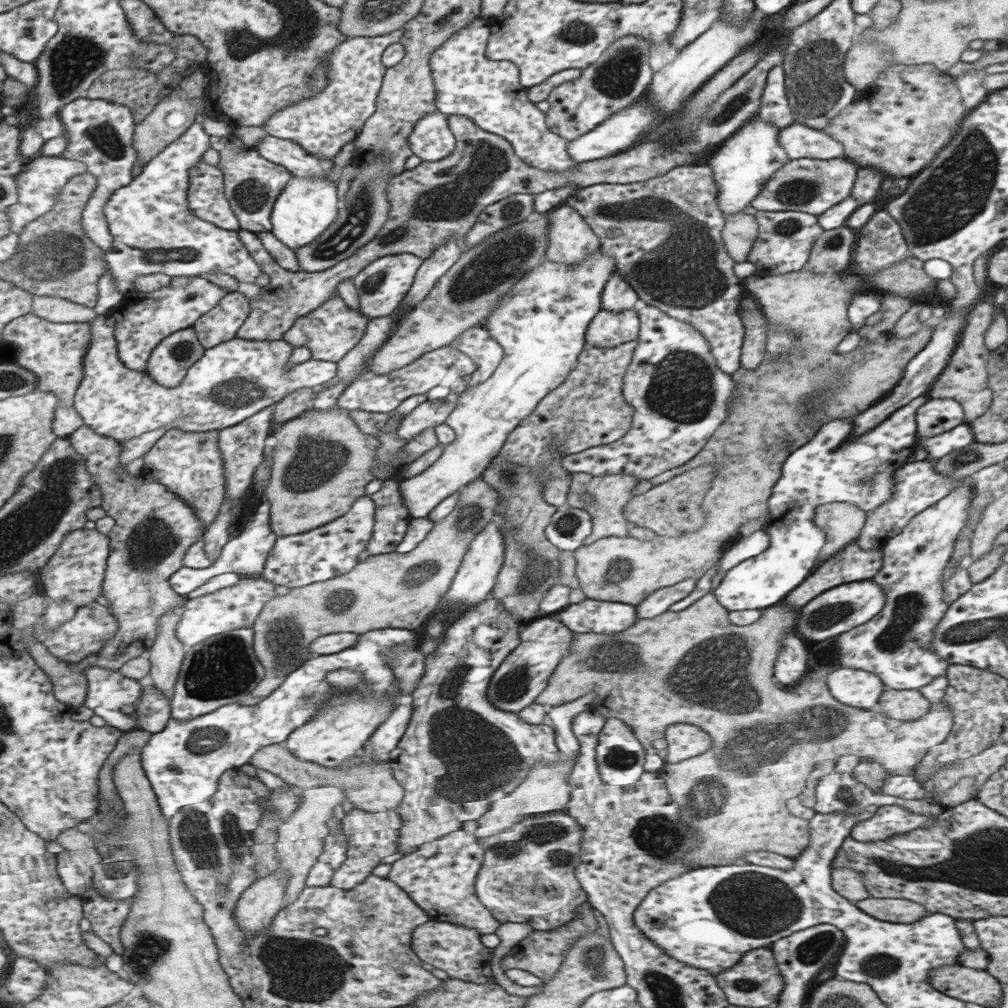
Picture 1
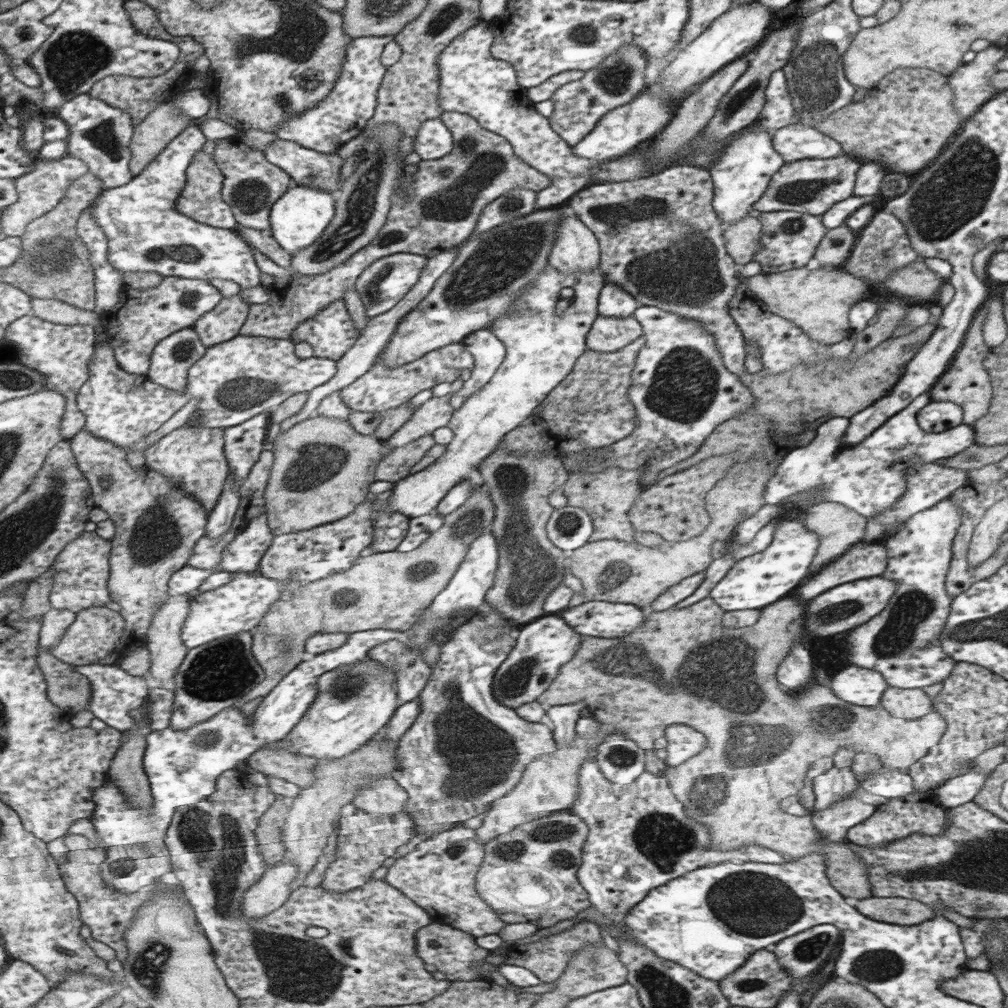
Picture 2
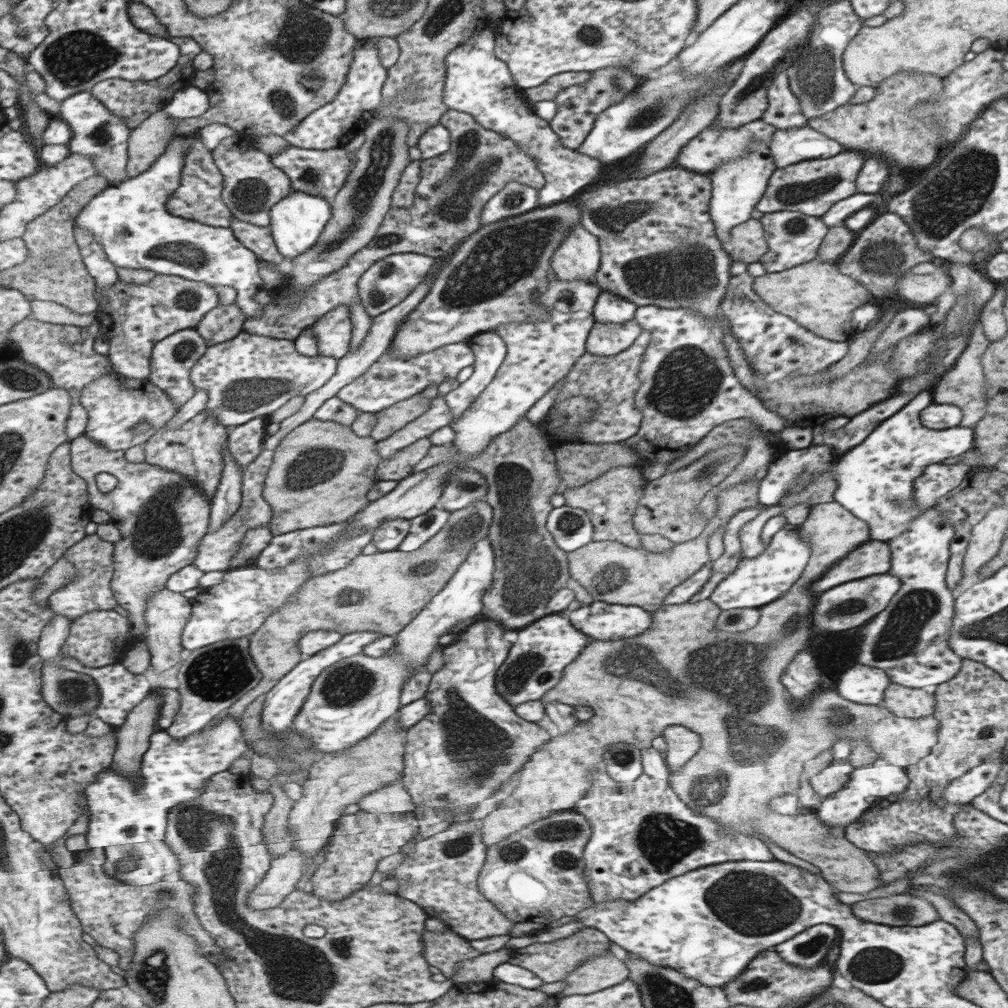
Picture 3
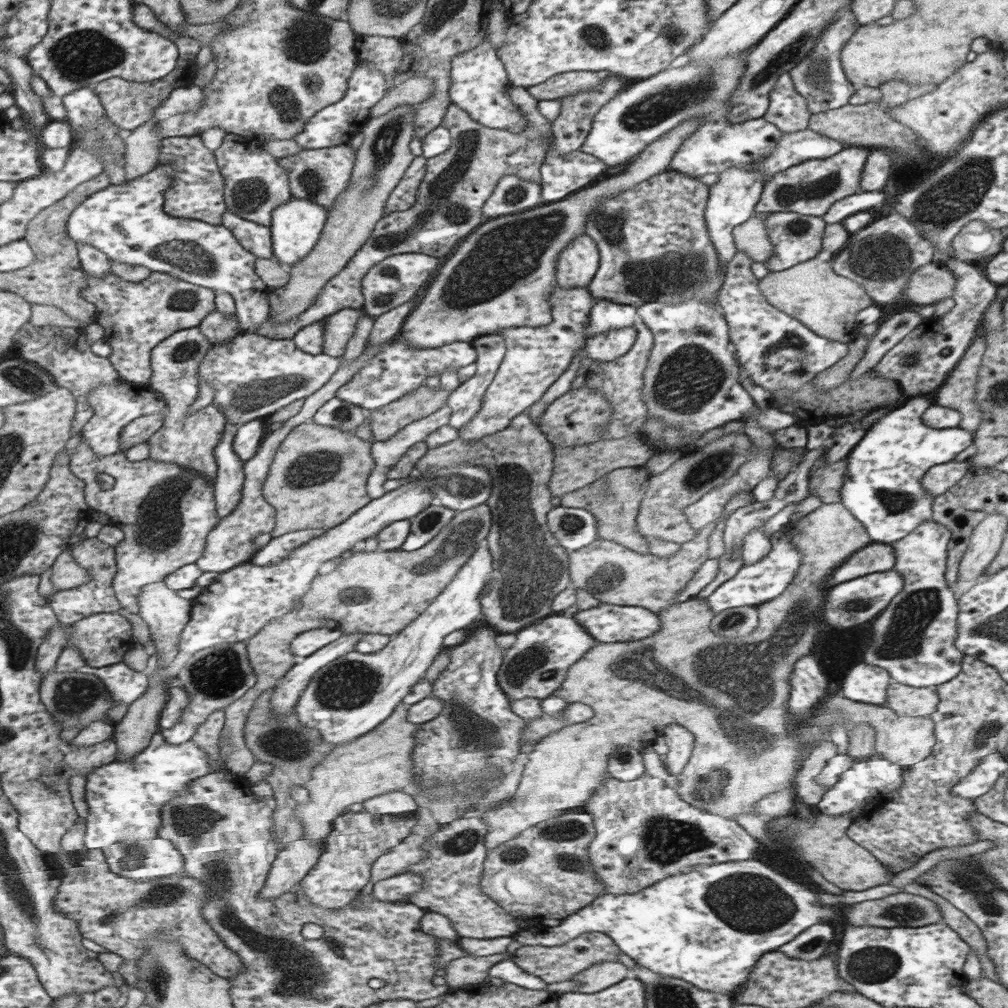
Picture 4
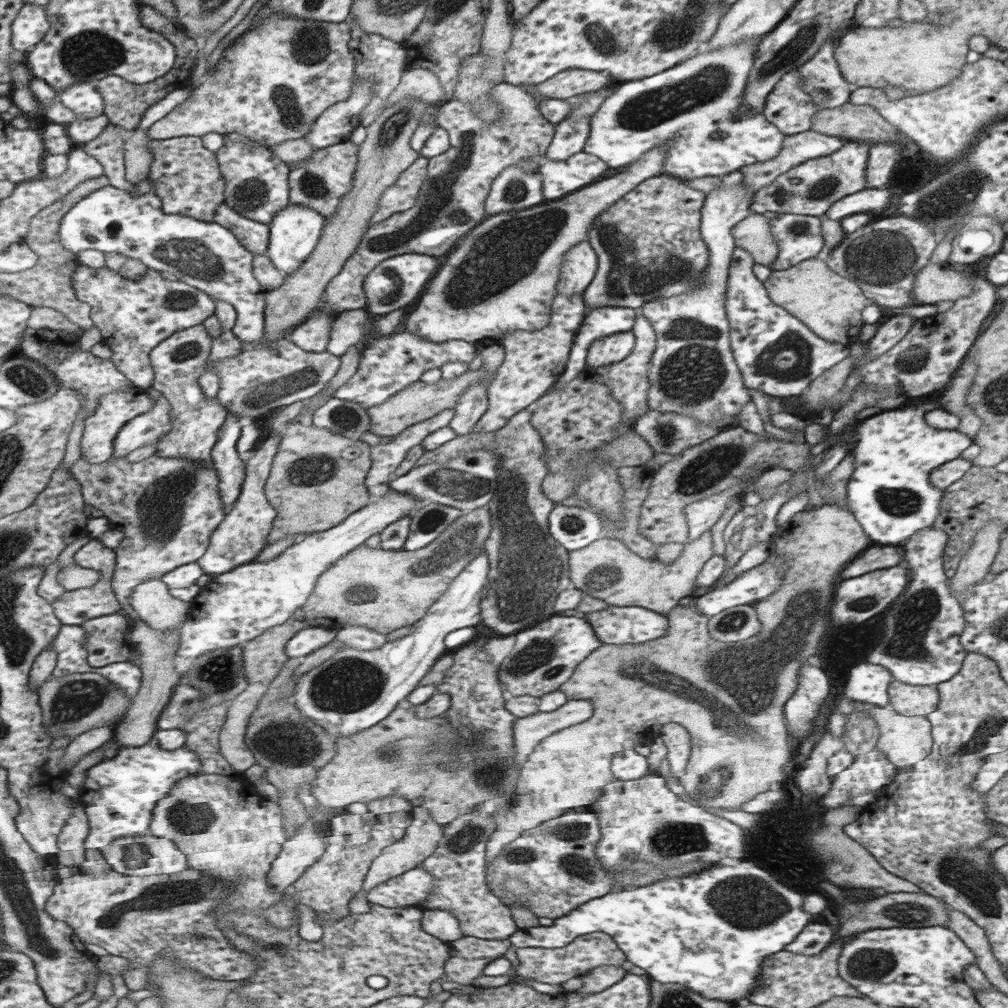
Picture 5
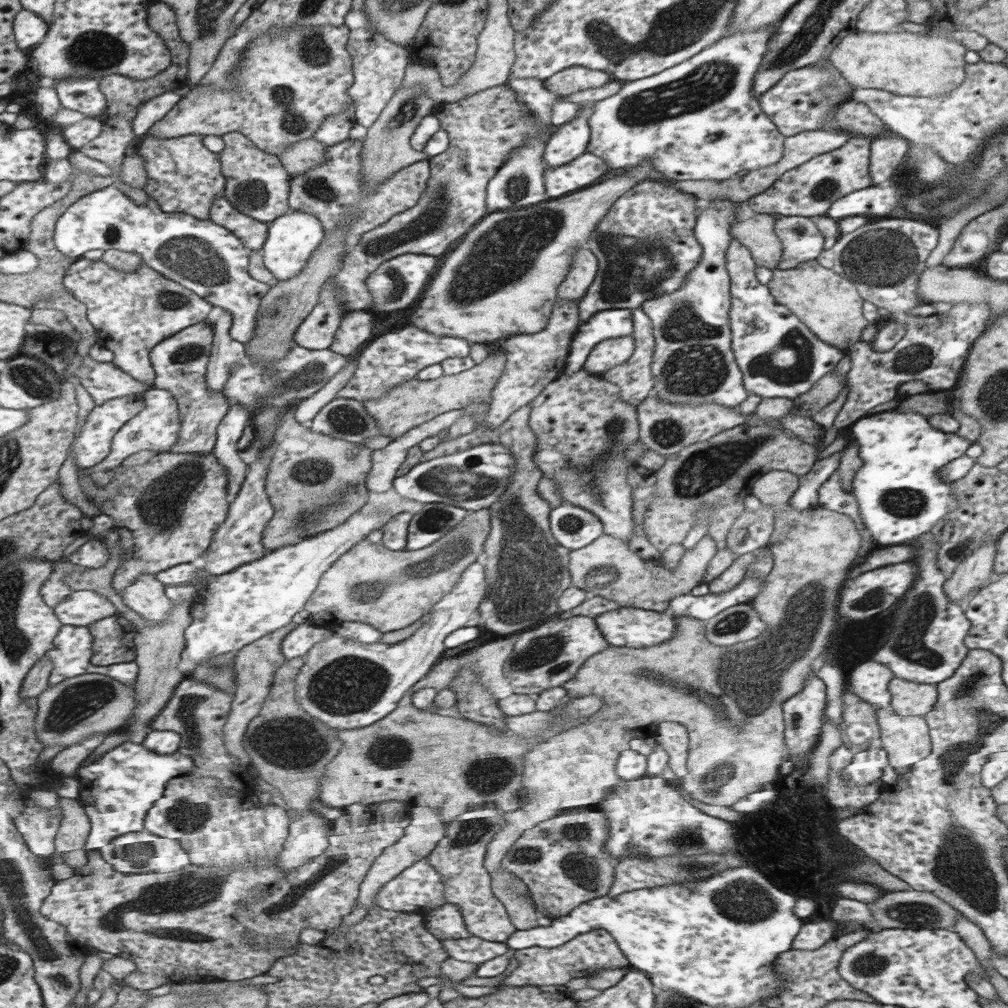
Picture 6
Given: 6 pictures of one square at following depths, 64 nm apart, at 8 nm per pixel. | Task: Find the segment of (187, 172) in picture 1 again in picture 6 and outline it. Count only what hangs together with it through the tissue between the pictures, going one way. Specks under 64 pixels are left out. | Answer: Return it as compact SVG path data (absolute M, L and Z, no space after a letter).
M117 186L97 190L75 202L59 218L55 244L69 262L77 262L97 248L119 248L141 254L143 262L165 278L187 286L209 300L213 308L227 310L233 316L231 338L243 344L255 338L263 298L271 292L269 284L251 276L251 254L255 252L235 232L211 218L201 220L189 214L169 214L153 198L147 206L139 206L125 192L117 190Z

